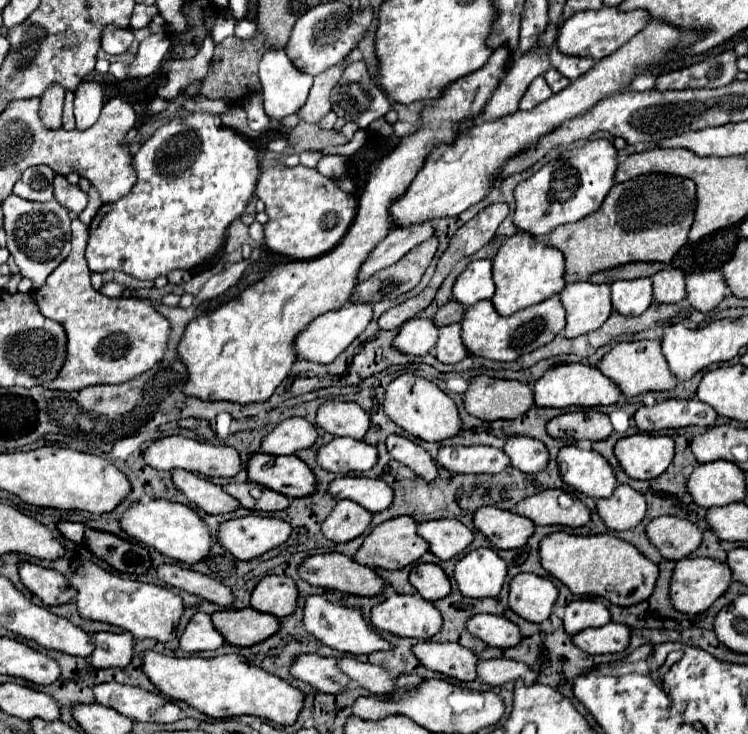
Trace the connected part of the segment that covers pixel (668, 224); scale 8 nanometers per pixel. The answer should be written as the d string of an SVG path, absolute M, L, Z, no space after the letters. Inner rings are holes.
M645 174L615 184L601 208L573 224L563 224L545 242L565 254L565 280L587 280L589 274L627 262L671 262L687 242L697 208L695 184L673 174Z

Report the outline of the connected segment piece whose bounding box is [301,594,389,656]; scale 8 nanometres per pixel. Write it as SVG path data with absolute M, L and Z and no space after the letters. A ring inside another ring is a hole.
M309 594L305 596L305 606L303 606L303 630L311 636L315 636L317 640L321 640L325 646L339 650L339 652L347 652L347 654L371 654L377 650L387 650L389 644L375 634L373 628L369 628L369 624L363 620L359 610L353 608L345 608L339 604L331 604L327 602L323 596L319 594Z

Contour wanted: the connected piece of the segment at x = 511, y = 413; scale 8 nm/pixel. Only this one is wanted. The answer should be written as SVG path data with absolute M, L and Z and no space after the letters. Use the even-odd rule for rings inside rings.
M475 376L463 394L465 410L481 420L517 418L533 406L533 392L517 380Z

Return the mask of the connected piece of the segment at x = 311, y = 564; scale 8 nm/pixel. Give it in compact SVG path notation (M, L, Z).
M337 552L309 556L297 566L297 572L311 586L341 590L357 596L375 596L385 588L373 568L357 564L349 556Z

